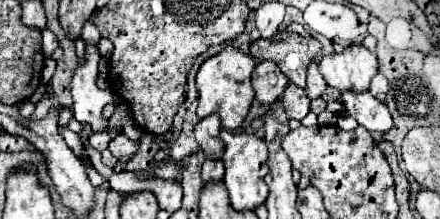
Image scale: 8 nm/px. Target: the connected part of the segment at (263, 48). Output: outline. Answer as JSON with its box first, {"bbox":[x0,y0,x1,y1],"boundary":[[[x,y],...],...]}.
{"bbox":[249,31,321,89],"boundary":[[[279,31],[269,39],[253,41],[249,53],[257,61],[273,59],[291,83],[305,89],[307,65],[311,59],[315,59],[319,49],[321,43],[313,37],[301,37],[291,31]]]}

